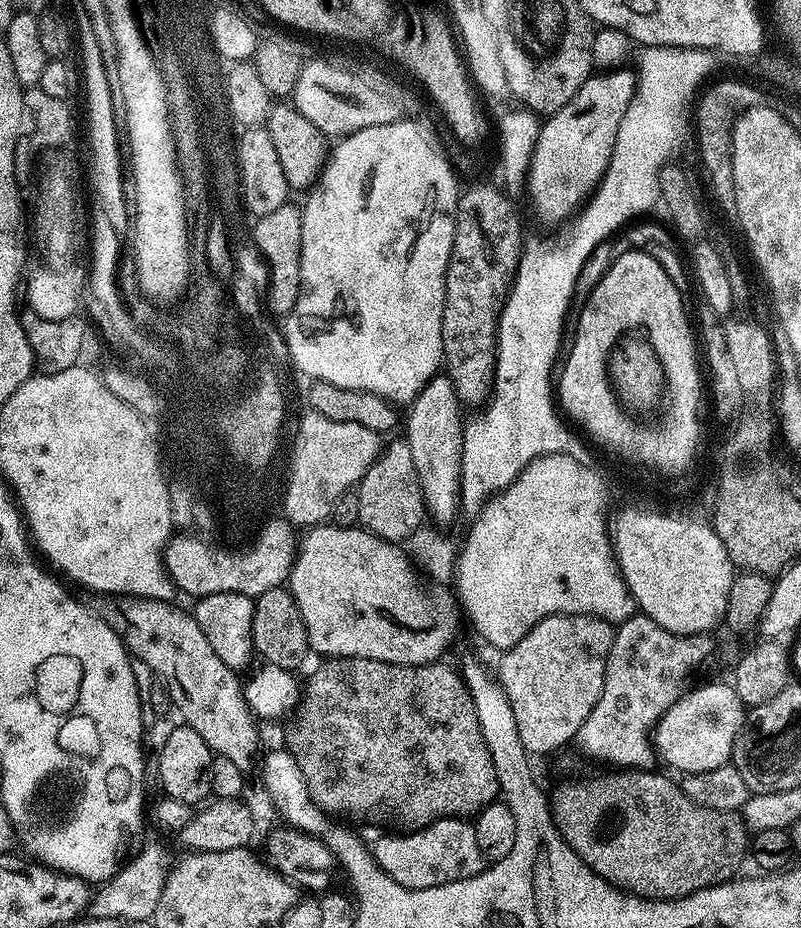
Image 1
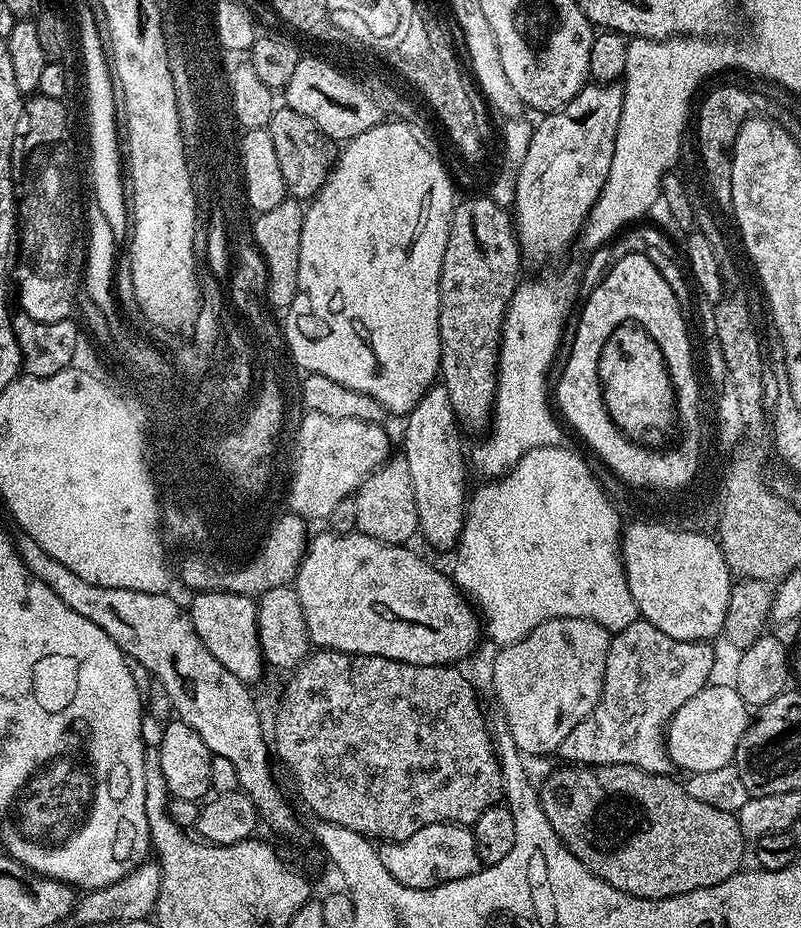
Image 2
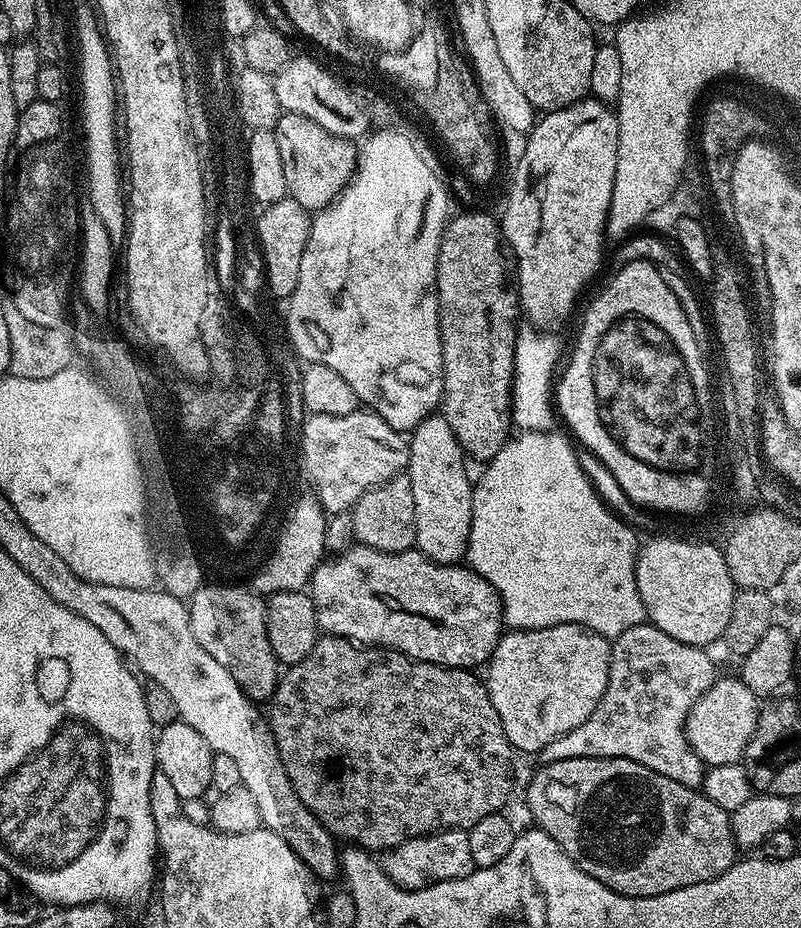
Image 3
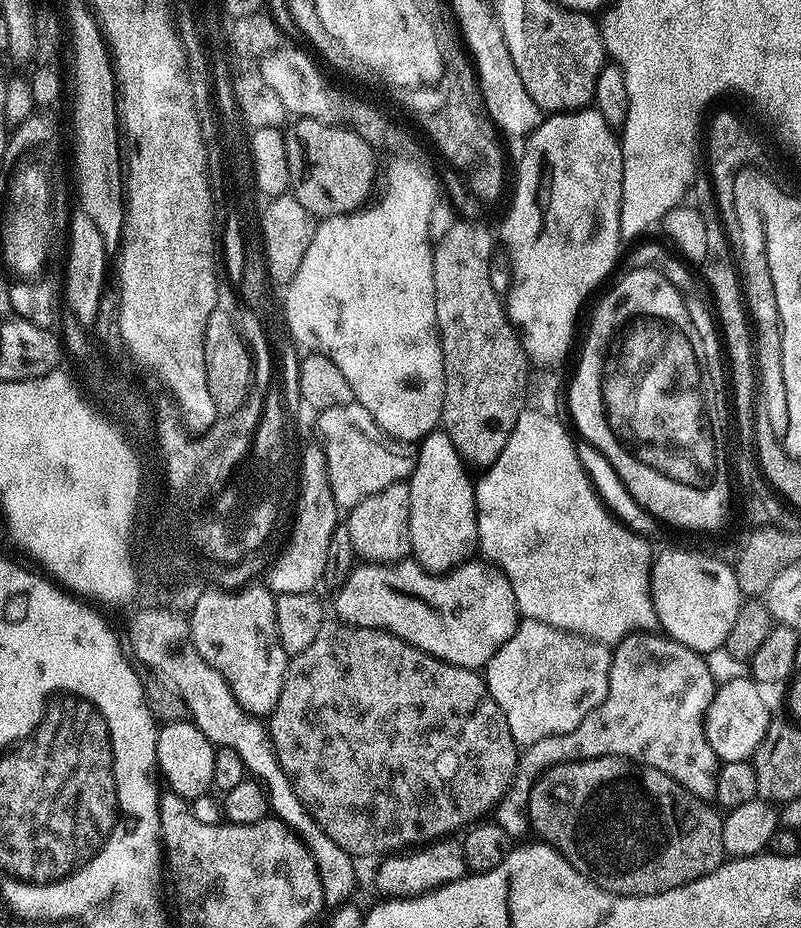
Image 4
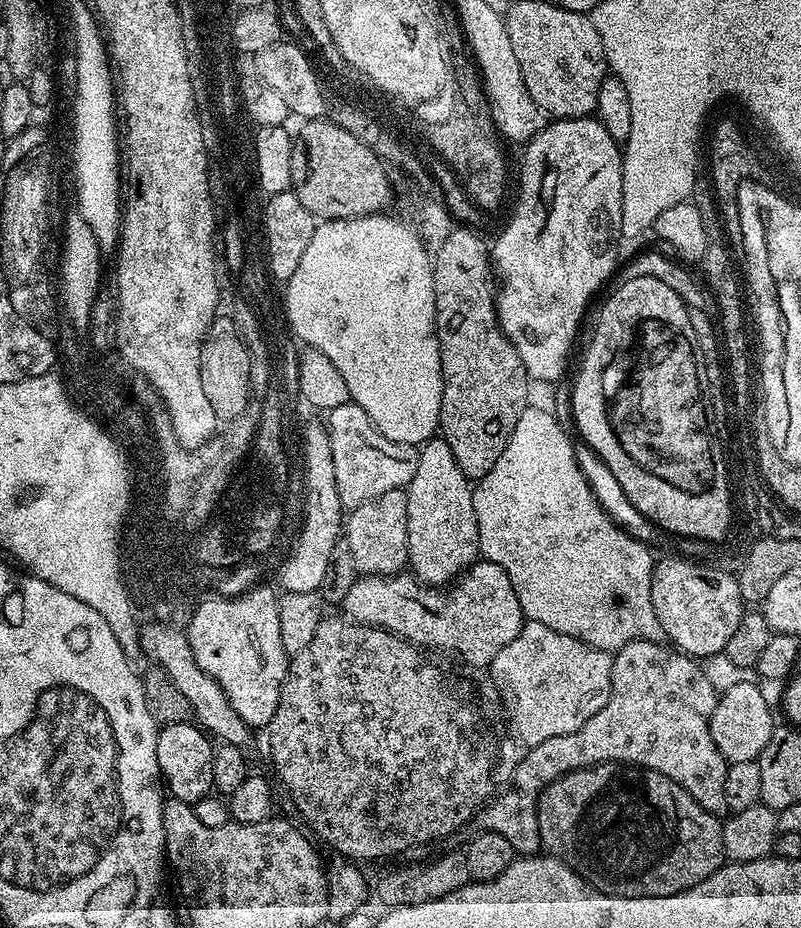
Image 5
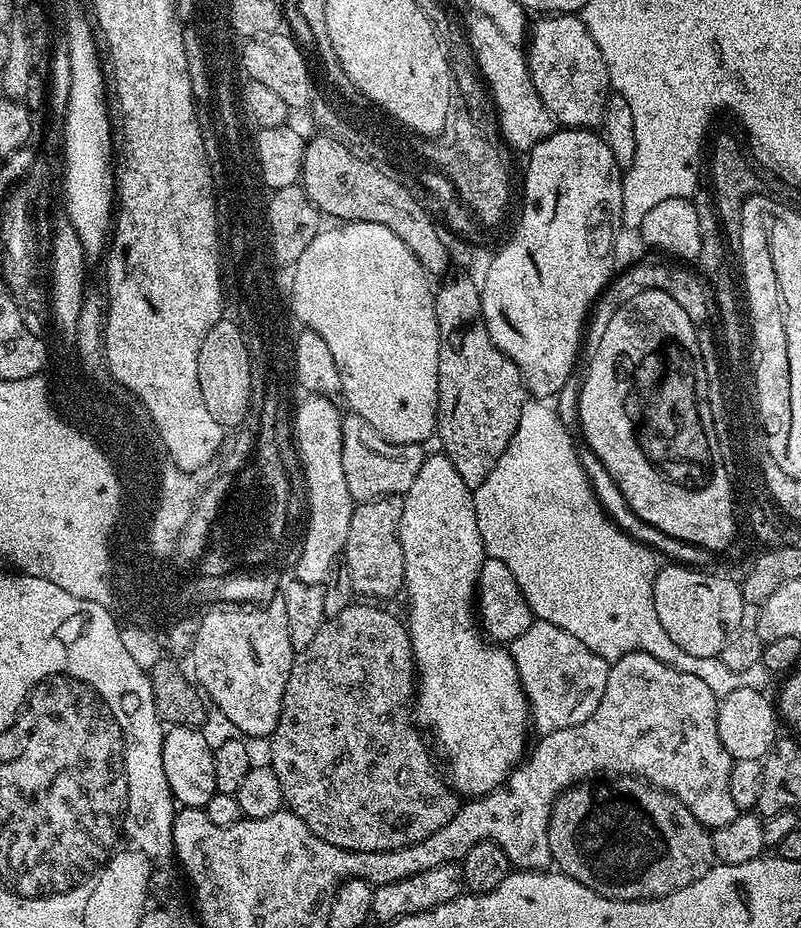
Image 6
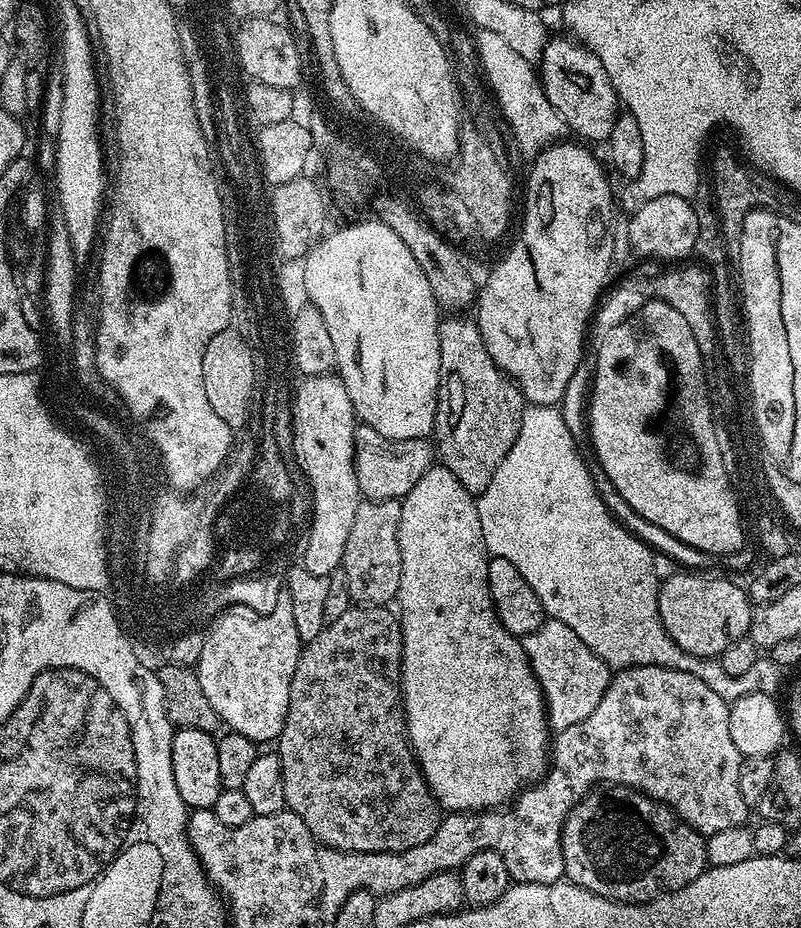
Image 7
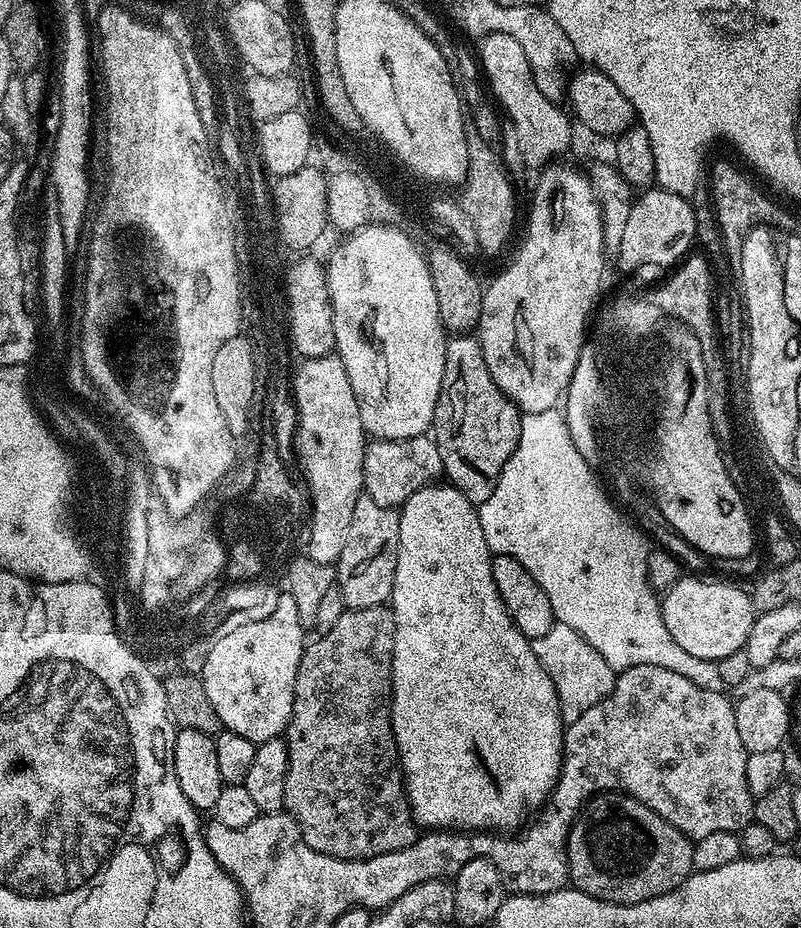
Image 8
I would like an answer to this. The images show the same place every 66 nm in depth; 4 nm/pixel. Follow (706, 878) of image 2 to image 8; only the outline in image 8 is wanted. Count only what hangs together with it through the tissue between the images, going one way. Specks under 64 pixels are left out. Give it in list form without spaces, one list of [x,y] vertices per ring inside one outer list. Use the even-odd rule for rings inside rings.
[[[623,792],[603,793],[595,804],[596,808],[585,807],[577,816],[568,835],[568,874],[579,891],[585,892],[593,900],[605,900],[611,904],[641,904],[662,894],[670,894],[693,875],[693,841],[682,834],[682,830],[670,826],[666,818],[650,810],[650,806],[633,800]]]

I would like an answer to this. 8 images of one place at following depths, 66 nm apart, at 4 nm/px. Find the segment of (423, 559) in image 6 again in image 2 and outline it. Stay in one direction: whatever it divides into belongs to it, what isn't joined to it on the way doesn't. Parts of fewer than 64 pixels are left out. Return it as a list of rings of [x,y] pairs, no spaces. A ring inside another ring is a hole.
[[[433,386],[417,402],[412,412],[407,413],[408,425],[404,428],[404,452],[402,458],[410,462],[410,476],[414,478],[414,496],[418,506],[419,535],[425,536],[436,548],[455,549],[460,543],[460,533],[464,531],[466,515],[466,494],[464,498],[464,464],[466,468],[466,448],[460,441],[461,425],[454,414],[450,394],[442,386]]]

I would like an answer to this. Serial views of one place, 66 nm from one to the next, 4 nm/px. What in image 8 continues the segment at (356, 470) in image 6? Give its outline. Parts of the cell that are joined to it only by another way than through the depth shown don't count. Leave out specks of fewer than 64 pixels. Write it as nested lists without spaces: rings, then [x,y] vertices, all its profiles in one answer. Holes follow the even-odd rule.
[[[431,435],[409,440],[373,439],[364,449],[364,492],[374,498],[378,506],[399,509],[412,494],[443,476],[442,454],[438,454],[438,446]]]

